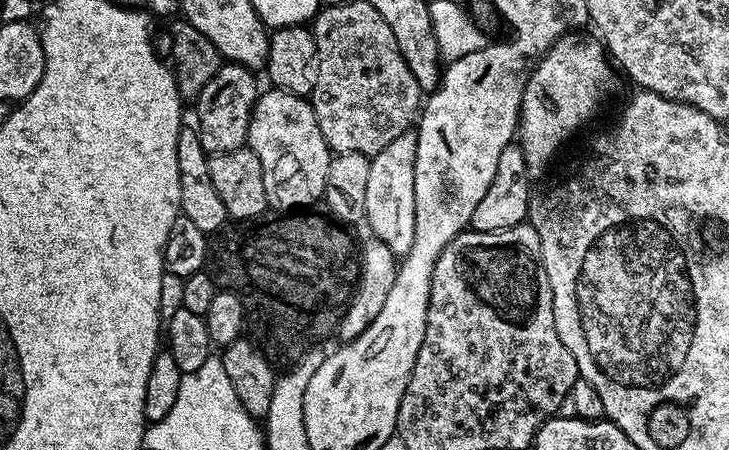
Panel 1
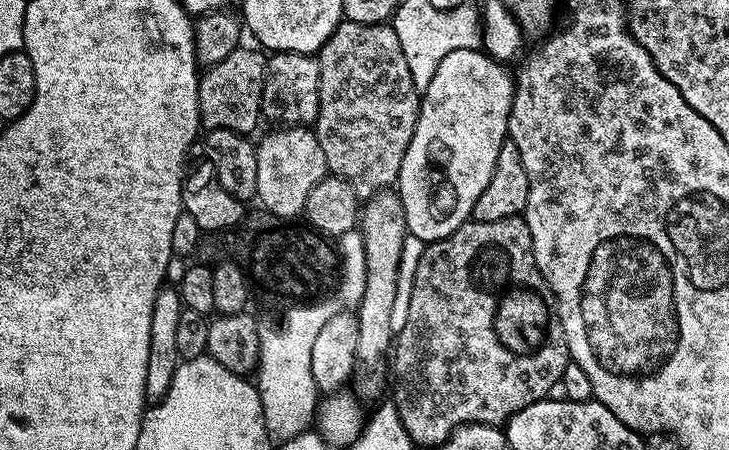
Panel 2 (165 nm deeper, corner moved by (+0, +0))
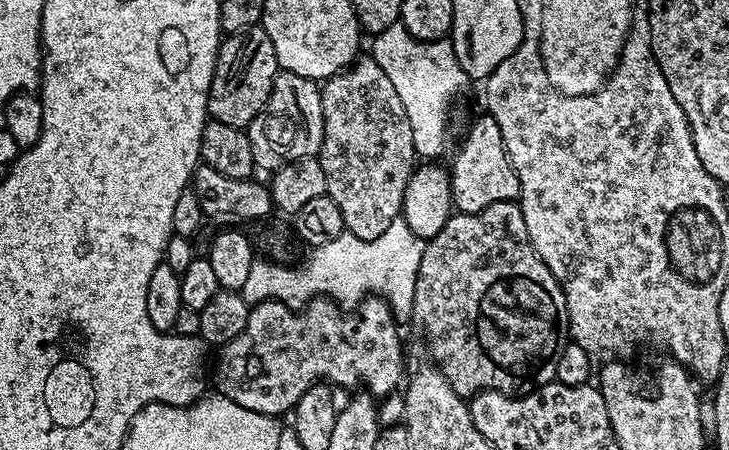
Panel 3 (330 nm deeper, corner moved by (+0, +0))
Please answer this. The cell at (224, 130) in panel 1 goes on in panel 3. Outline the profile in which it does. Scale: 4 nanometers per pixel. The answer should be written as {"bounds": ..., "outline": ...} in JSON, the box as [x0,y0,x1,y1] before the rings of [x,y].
{"bounds":[208,26,278,129],"outline":[[[263,26],[242,30],[221,43],[216,69],[208,91],[208,114],[226,126],[247,129],[250,121],[267,109],[270,90],[278,71],[274,42]]]}

